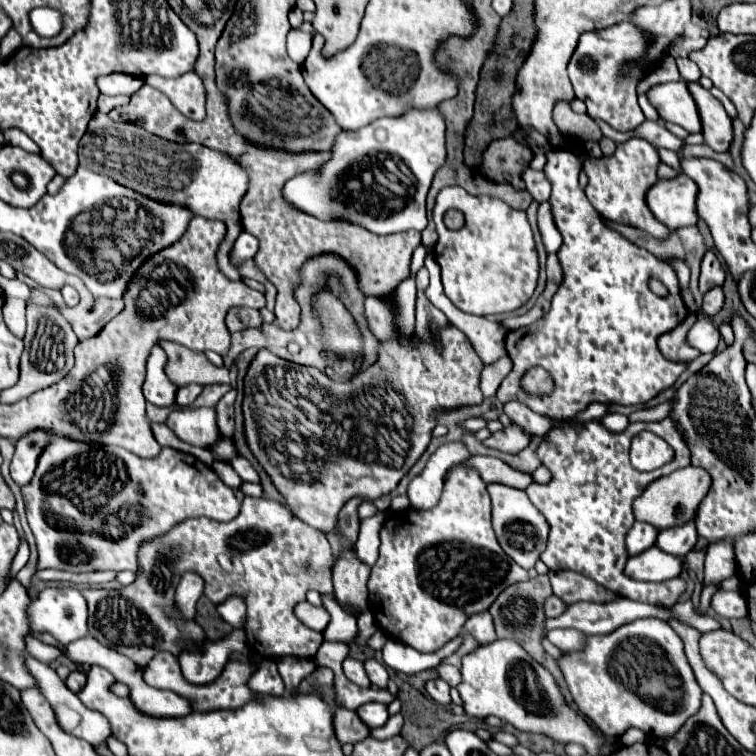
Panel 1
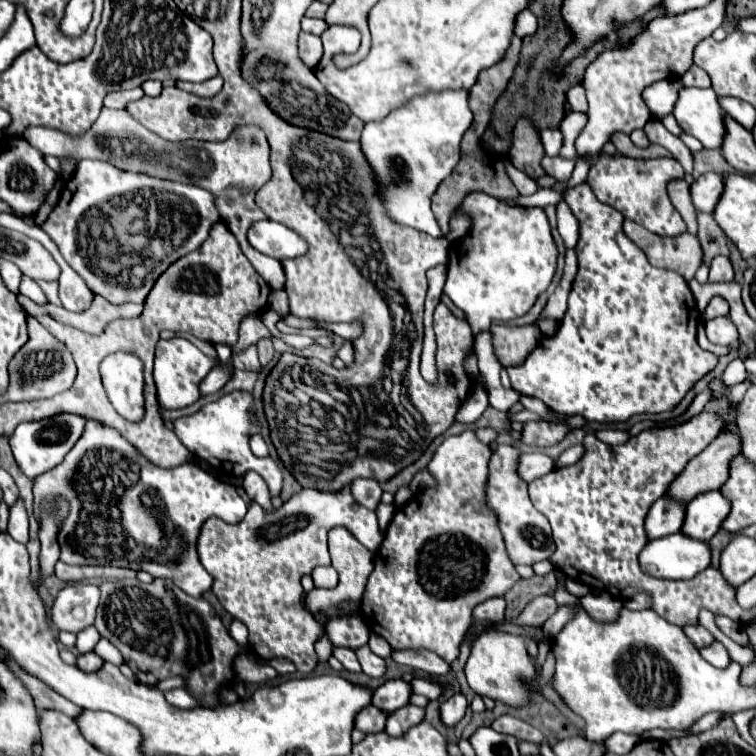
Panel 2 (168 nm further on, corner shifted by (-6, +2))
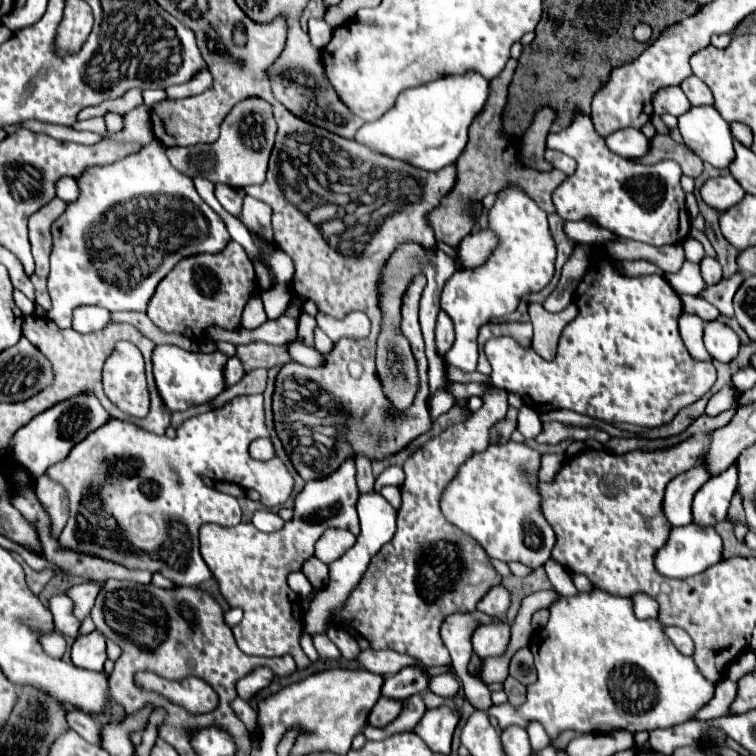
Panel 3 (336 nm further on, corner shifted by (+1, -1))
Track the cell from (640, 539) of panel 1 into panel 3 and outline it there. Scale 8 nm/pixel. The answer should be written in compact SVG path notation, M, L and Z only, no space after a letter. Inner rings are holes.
M700 458L694 468L670 480L670 484L666 486L662 512L672 528L686 526L692 522L692 496L708 478L710 474L704 470L702 458Z

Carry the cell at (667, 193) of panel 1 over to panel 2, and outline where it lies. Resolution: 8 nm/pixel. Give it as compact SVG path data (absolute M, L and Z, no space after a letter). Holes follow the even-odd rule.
M705 173L691 185L691 199L697 211L713 213L723 193L723 173Z

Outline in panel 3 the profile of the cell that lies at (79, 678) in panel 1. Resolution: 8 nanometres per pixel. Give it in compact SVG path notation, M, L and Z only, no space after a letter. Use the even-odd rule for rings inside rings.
M100 632L78 636L72 646L72 662L78 668L100 672L106 662L106 638Z

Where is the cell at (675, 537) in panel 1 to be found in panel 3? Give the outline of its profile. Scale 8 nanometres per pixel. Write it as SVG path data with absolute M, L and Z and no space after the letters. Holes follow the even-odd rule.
M730 466L726 472L712 476L694 496L692 524L700 528L714 528L718 522L726 520L726 512L736 490L736 484L738 484L736 466Z

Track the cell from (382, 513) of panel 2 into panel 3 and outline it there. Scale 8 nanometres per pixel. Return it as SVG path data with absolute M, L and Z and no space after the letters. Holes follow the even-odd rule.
M378 492L362 494L358 498L358 516L360 516L360 530L362 532L360 532L354 548L348 550L340 560L330 564L330 582L328 582L328 586L324 588L324 592L316 592L316 596L310 602L308 612L304 616L304 632L308 632L310 636L326 634L326 630L330 626L338 626L336 620L332 620L332 612L340 612L340 608L344 608L348 596L352 594L352 590L360 582L360 576L364 574L370 558L384 546L384 542L388 542L394 536L396 510L384 500L382 494L378 494Z

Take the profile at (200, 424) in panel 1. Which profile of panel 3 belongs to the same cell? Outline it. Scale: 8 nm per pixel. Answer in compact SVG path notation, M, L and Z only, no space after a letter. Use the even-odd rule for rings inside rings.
M260 394L236 396L222 408L188 418L182 428L176 430L174 440L168 436L154 436L148 430L134 428L130 422L110 418L104 426L100 426L98 430L88 434L80 444L76 444L62 462L46 470L46 476L50 480L66 488L70 500L70 518L60 534L60 546L100 556L116 564L124 564L130 570L148 570L152 574L158 572L176 586L196 588L198 584L206 582L210 578L210 570L198 550L198 528L204 522L236 526L240 524L242 512L234 496L208 488L200 480L200 474L206 474L212 480L236 482L246 490L256 490L260 494L260 502L266 508L284 504L294 486L290 472L279 457L263 462L250 458L248 454L248 446L254 438L268 436L268 430L264 426L264 414L260 414L258 410L262 410Z

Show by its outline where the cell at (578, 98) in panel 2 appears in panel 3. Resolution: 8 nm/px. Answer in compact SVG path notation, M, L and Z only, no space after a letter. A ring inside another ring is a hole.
M576 114L570 126L562 132L548 134L546 148L560 150L572 156L578 164L576 172L552 192L552 202L560 218L582 220L594 216L602 228L652 246L678 244L688 238L690 216L684 204L684 190L680 188L682 170L676 162L664 160L644 166L610 152L604 140L596 136L592 120L586 114Z

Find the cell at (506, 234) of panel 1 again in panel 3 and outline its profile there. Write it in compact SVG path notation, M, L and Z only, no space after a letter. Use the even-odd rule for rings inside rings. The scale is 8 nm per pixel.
M516 186L502 190L488 212L486 230L494 232L498 238L498 246L492 250L488 260L478 268L456 270L442 290L440 306L454 320L456 328L456 342L444 354L444 360L462 372L476 372L476 336L480 326L512 314L522 296L540 292L554 276L556 246L548 230L546 212L538 208L526 192Z

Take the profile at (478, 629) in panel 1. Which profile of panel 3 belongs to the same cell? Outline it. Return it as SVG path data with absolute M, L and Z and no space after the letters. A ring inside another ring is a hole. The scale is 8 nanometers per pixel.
M500 584L496 588L492 588L480 602L478 602L478 610L496 618L504 618L504 612L508 610L508 590Z

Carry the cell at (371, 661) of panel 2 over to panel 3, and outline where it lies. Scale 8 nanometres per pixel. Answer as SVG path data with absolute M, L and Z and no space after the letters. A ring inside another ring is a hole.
M328 628L328 638L330 640L334 640L334 644L340 648L340 652L342 652L342 658L346 658L346 660L356 660L358 658L358 654L360 654L360 646L358 646L358 642L352 638L352 636L348 636L348 632L344 632L342 628Z

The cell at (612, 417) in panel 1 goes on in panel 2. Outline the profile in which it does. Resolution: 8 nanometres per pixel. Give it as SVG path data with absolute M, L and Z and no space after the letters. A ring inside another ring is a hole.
M603 429L603 431L597 431L595 435L599 435L601 441L609 445L623 445L629 439L627 431L613 431L613 429Z

